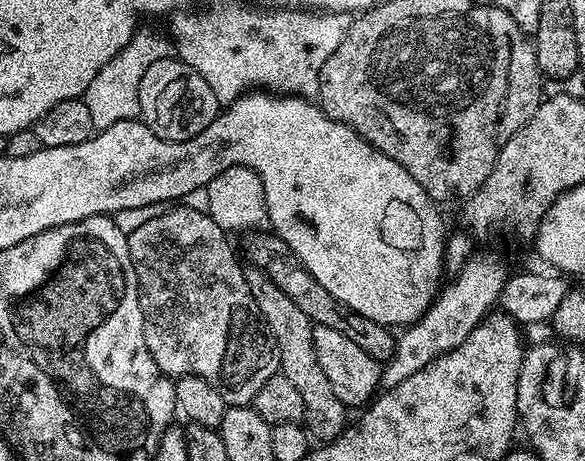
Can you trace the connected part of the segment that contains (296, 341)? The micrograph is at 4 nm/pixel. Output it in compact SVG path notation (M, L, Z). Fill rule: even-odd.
M248 268L244 275L246 284L250 284L250 296L254 296L268 331L276 342L276 354L280 357L279 373L284 374L286 380L290 380L290 384L294 384L294 388L298 388L302 396L303 425L317 443L332 442L339 434L344 433L350 410L342 400L338 400L334 388L330 388L330 380L326 380L326 372L322 372L322 364L318 364L318 356L314 352L313 322L306 316L306 312L302 312L302 308L298 308L298 304L294 304L294 300L290 300L290 296L286 296L286 292L282 292L282 288L278 288L278 284L274 284L274 280L267 278L262 271Z

